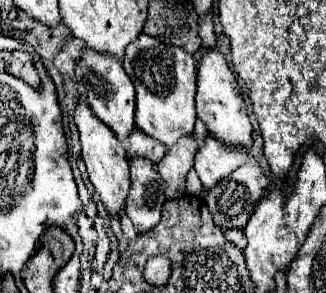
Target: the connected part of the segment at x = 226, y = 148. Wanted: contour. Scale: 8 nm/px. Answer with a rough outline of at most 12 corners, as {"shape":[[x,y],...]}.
{"shape":[[206,135],[194,165],[204,189],[248,163],[248,147]]}

